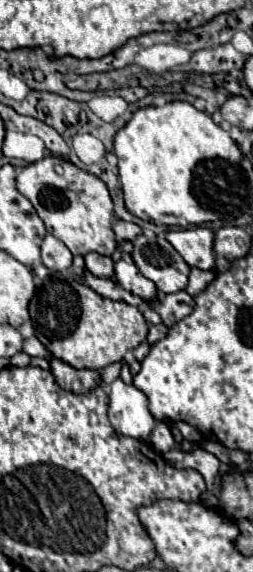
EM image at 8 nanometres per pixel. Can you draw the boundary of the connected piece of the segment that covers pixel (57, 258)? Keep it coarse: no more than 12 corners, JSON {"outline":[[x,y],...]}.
{"outline":[[49,234],[41,244],[41,260],[49,270],[71,268],[73,254]]}

